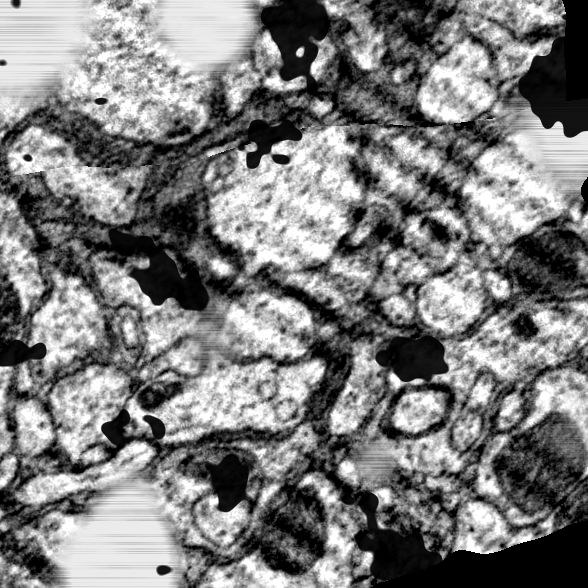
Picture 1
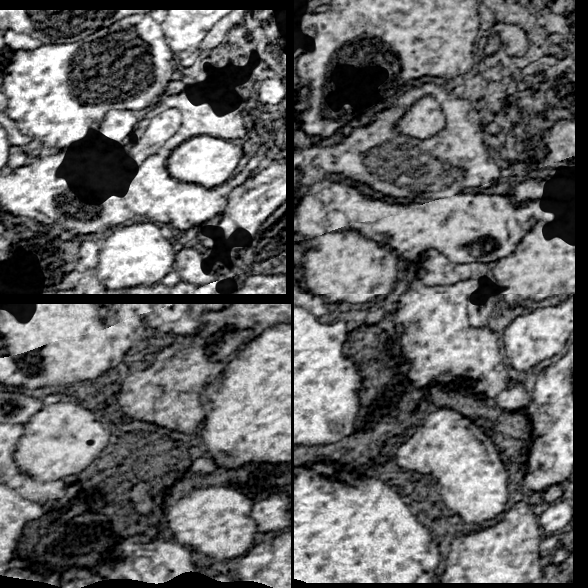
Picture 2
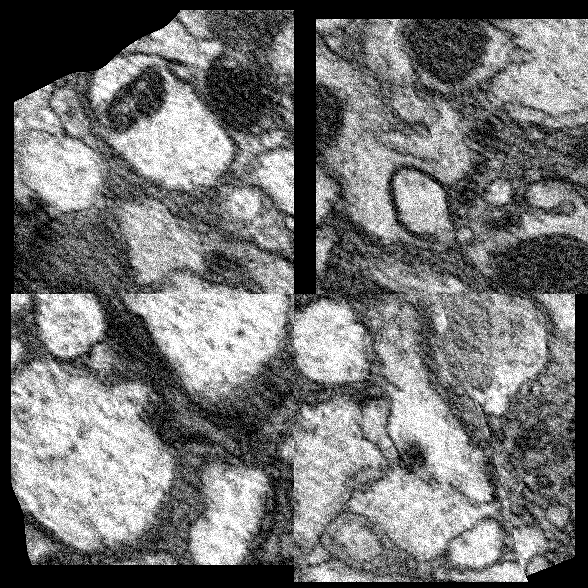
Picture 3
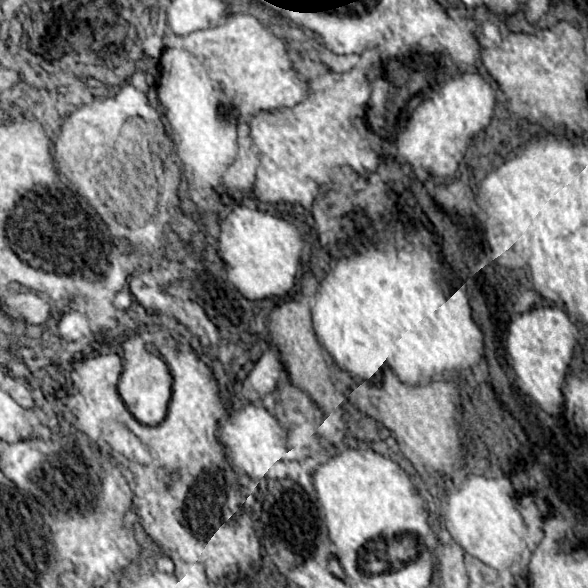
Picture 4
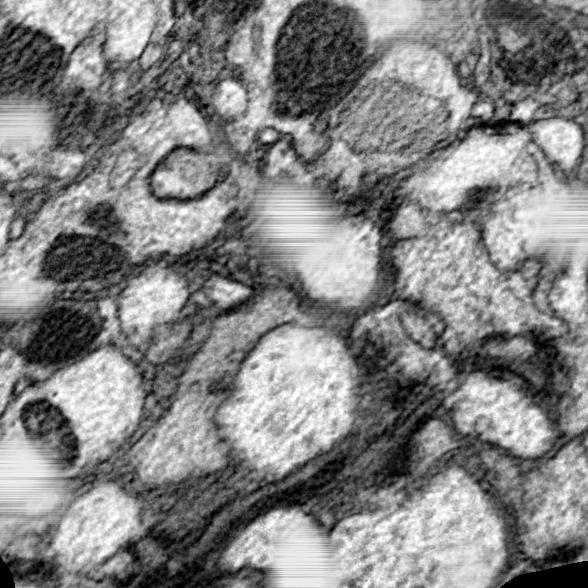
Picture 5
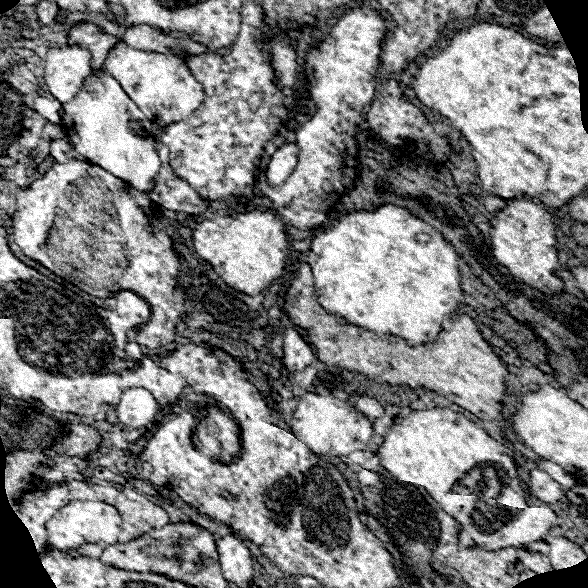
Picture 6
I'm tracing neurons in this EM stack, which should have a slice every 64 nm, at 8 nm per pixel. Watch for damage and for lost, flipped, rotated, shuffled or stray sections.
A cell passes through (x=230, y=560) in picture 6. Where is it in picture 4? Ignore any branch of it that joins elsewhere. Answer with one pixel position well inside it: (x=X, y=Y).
(x=117, y=494)

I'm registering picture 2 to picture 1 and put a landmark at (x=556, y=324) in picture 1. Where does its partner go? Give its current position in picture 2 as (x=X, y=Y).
(x=46, y=195)

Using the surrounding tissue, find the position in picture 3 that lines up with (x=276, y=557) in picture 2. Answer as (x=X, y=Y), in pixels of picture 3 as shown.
(x=69, y=387)

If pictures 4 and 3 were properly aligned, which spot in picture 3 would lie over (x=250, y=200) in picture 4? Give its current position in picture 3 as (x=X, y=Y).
(x=358, y=390)

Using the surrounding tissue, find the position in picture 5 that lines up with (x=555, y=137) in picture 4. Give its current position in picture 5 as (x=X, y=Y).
(x=513, y=524)

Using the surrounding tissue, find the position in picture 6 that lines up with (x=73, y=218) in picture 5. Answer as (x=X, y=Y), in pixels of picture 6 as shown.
(x=286, y=531)

